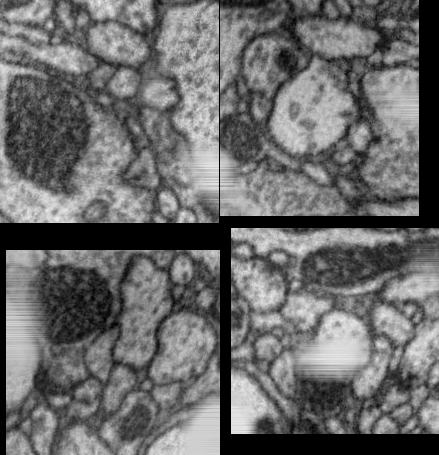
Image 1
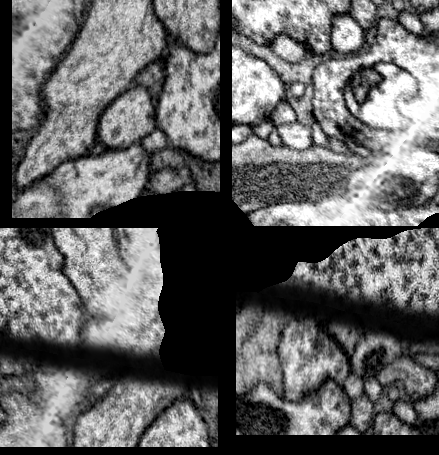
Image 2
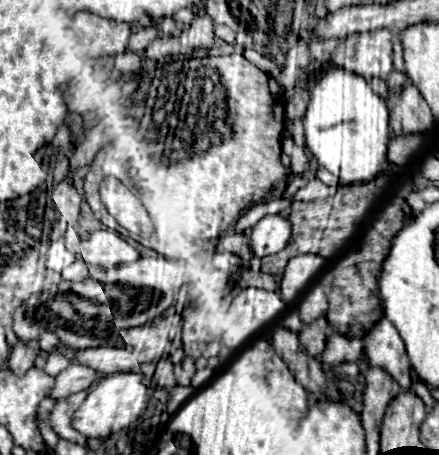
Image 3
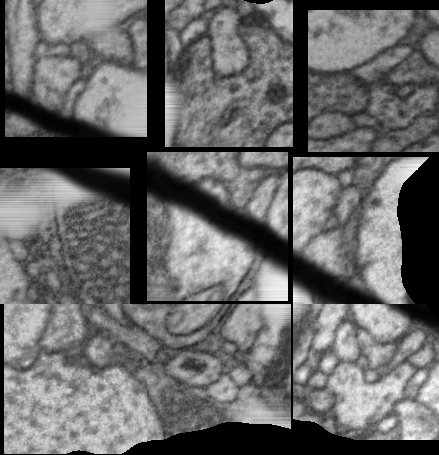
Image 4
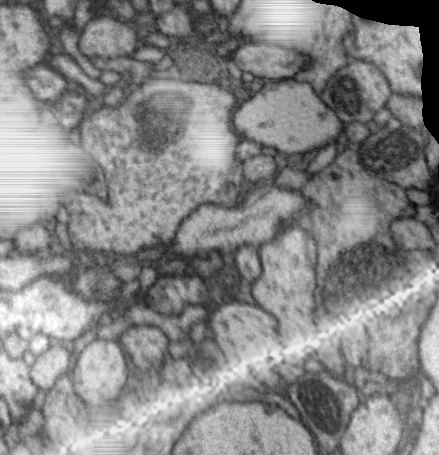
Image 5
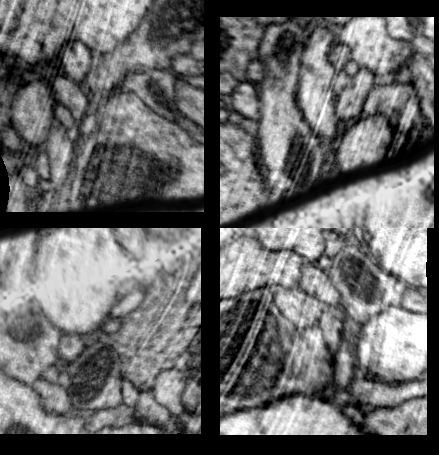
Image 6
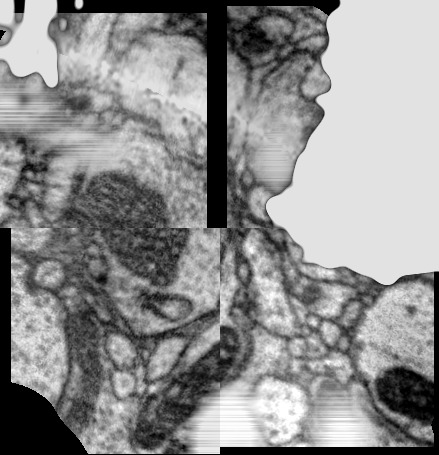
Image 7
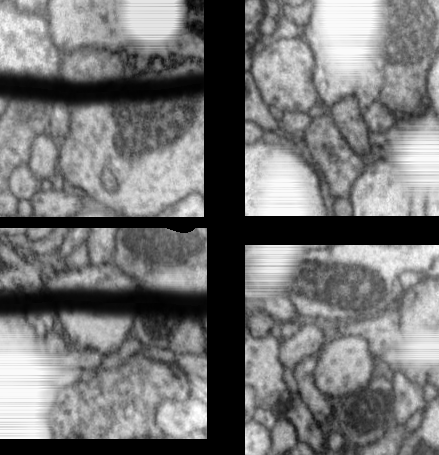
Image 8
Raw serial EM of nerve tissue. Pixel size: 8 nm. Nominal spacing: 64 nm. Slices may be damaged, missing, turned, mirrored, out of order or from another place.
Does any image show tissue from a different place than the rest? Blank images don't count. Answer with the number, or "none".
2

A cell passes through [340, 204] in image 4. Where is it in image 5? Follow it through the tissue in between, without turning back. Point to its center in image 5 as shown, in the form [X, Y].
[290, 373]

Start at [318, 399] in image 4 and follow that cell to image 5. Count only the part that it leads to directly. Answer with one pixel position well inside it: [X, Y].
[14, 347]

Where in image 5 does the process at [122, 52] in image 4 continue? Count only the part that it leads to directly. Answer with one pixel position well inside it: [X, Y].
[410, 110]

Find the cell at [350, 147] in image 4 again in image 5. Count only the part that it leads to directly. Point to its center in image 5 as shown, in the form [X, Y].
[287, 294]

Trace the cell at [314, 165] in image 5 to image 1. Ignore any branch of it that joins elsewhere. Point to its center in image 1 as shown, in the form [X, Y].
[314, 170]

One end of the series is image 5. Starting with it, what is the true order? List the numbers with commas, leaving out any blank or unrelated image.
5, 6, 1, 8, 7, 3, 4

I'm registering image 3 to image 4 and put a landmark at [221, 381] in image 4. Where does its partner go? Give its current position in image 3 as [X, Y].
[69, 255]

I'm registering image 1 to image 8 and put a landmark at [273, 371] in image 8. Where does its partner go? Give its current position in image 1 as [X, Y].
[417, 348]

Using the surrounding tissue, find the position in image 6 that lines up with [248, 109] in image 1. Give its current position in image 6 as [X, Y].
[67, 366]

